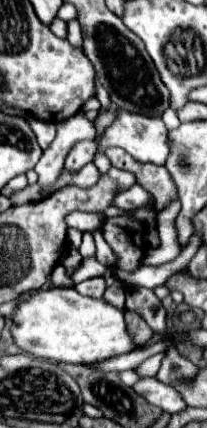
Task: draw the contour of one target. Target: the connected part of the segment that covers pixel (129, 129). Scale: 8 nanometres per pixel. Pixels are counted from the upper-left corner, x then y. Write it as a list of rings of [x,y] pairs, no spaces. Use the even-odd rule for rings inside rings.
[[[111,106],[111,110],[115,110],[115,120],[105,128],[98,152],[105,153],[106,148],[110,146],[119,147],[127,150],[139,162],[151,162],[157,166],[165,166],[167,156],[169,156],[169,132],[167,132],[163,120],[143,116],[143,114],[133,114],[133,112],[121,110],[117,106]]]

